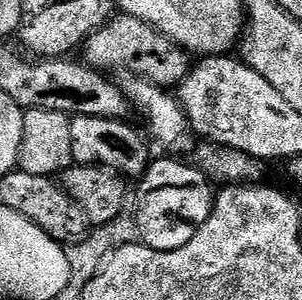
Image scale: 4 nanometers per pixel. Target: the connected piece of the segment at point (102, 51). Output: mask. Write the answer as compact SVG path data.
M114 16L99 32L95 32L83 47L83 61L94 70L111 72L118 70L124 76L141 78L162 88L176 88L188 76L191 69L191 55L179 44L163 36L151 24L138 18Z

